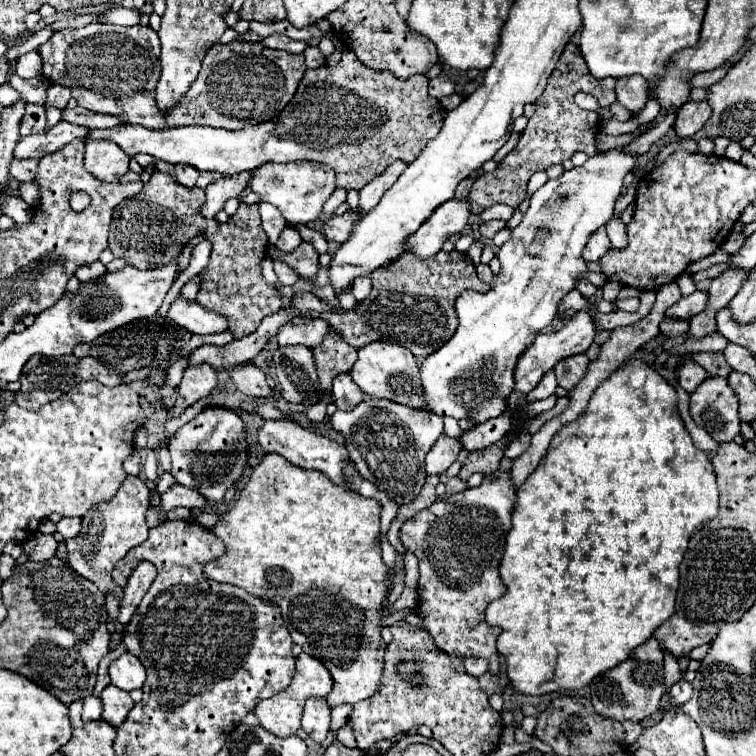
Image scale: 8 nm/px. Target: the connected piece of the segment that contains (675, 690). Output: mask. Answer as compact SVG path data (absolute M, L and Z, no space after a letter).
M680 680L678 684L674 684L670 688L668 696L670 696L672 704L684 704L684 702L688 702L692 698L692 684L686 682L686 680Z

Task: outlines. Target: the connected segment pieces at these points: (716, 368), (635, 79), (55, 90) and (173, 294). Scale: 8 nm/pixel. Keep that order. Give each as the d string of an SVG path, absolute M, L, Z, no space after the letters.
M696 352L696 354L692 354L692 358L694 358L694 362L698 362L706 372L708 372L708 376L722 376L722 378L726 378L728 376L728 372L730 372L730 366L726 364L726 360L724 360L724 354L722 352Z
M638 74L628 76L628 78L618 78L616 96L624 108L628 108L632 114L636 114L646 106L648 98L650 98L648 82Z
M52 84L48 88L48 98L46 98L46 106L54 106L54 108L60 108L64 110L66 104L70 100L70 90L62 84Z
M204 239L192 250L190 264L185 271L183 271L172 284L168 294L164 298L162 306L159 308L157 314L162 318L167 318L167 312L170 304L174 302L180 293L180 289L194 278L197 274L201 273L207 266L211 252L211 244L207 239Z

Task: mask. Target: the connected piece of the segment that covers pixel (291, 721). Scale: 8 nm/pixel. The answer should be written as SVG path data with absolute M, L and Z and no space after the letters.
M302 652L296 658L296 674L294 674L294 680L290 682L290 686L286 686L286 690L274 694L272 698L258 702L258 706L254 708L254 716L268 732L272 732L276 736L292 736L300 728L304 700L310 696L328 696L330 690L332 690L332 676L326 670L326 666L318 658L312 658Z

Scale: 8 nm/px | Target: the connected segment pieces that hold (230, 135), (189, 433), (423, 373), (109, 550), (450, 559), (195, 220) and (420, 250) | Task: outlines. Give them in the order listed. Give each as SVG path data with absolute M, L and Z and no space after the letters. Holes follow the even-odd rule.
M350 50L342 52L342 60L338 66L320 66L316 70L306 70L294 98L286 104L286 108L272 120L244 128L244 130L218 130L210 126L178 126L178 128L164 128L164 130L148 130L144 126L130 126L120 124L106 130L88 130L86 140L110 140L118 144L128 156L136 154L150 154L158 160L170 164L190 164L198 170L214 170L224 176L238 174L242 170L254 170L264 162L296 162L296 160L310 160L322 162L336 172L336 186L338 188L354 188L360 190L378 174L382 174L394 160L412 162L420 150L432 140L444 120L446 110L440 106L436 98L430 98L426 92L426 76L414 74L406 80L394 78L388 70L370 70L358 56Z
M204 408L194 420L184 424L174 436L170 436L170 456L172 456L172 476L178 484L198 490L210 502L222 502L226 490L240 480L246 454L240 448L240 434L244 424L238 412L228 408ZM240 452L240 464L238 464Z
M620 148L608 150L604 154L592 156L584 166L566 170L562 176L548 180L542 188L538 188L530 198L530 208L524 214L522 222L512 230L510 240L498 250L500 258L500 274L492 284L490 292L462 292L456 300L458 314L458 330L456 334L434 354L424 358L420 368L420 380L424 398L428 408L438 416L450 418L468 418L472 416L476 422L486 422L504 412L504 398L514 390L514 364L518 356L532 344L534 336L546 328L556 316L558 302L574 288L578 276L586 276L594 286L604 286L606 278L602 274L588 274L586 262L582 258L582 250L594 230L604 226L614 214L614 202L620 196L624 176L628 172L640 174L636 166L636 156L624 154Z
M128 476L118 494L110 502L100 502L94 510L88 510L82 516L82 530L66 542L68 546L68 564L86 580L94 582L104 594L112 594L118 600L122 598L122 586L118 586L112 578L112 570L118 560L122 560L134 546L148 538L146 512L150 508L148 502L148 486L138 476Z
M494 472L486 476L484 484L468 488L460 494L436 500L418 516L404 522L400 530L402 544L418 558L418 610L424 622L424 630L434 638L436 646L452 656L474 656L488 662L488 672L500 674L500 660L496 652L496 638L500 628L492 628L484 622L486 606L504 594L504 584L498 574L498 562L504 554L506 534L510 532L510 512L516 502L516 488L510 482L508 472Z
M154 170L152 178L144 184L144 190L126 200L126 208L124 202L116 206L110 226L110 250L114 256L124 258L128 264L140 270L164 266L180 254L192 236L196 236L200 230L208 230L210 220L198 214L202 204L202 188L186 188L178 184L170 174Z
M450 200L438 206L438 210L410 234L410 254L418 258L432 258L442 250L442 244L466 228L470 218L466 200Z

